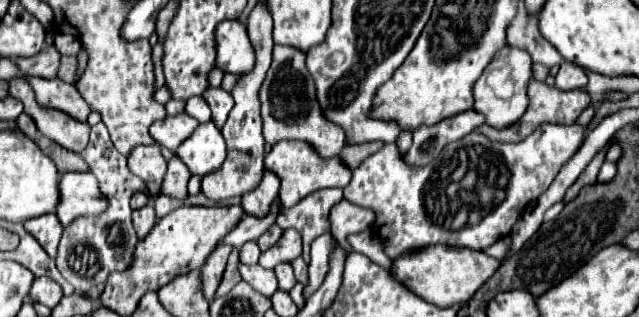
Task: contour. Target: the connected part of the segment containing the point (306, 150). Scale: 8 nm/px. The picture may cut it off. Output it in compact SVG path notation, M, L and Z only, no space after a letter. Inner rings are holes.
M287 139L287 141L275 143L265 157L265 167L271 169L281 179L281 189L279 189L281 207L293 207L297 201L301 201L303 197L307 197L309 193L317 189L325 189L325 187L343 189L351 181L351 169L349 165L343 163L339 155L323 159L319 151L313 145L309 145L307 141L289 141Z

